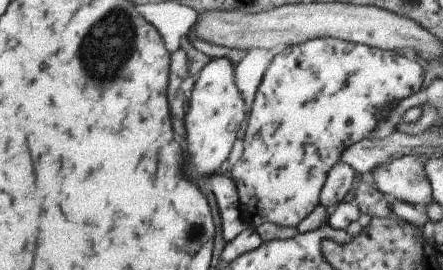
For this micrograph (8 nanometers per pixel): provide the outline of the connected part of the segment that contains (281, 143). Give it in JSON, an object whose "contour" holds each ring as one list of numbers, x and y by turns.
{"contour":[[318,38,297,46,281,49,272,58,271,64,264,72,261,84,258,85,253,102,248,111,246,130,243,137,243,150,240,158,229,171,231,180,236,184,238,211,243,222,249,229,254,229,256,224,269,223,275,226,296,227,304,217,312,213,314,207,319,205,319,193,330,169,340,163,341,153,360,140,370,139,370,131,375,129,379,119,386,117,401,99,422,89,423,69,415,60,393,52,392,50,379,50,366,44,355,44,338,38]]}

